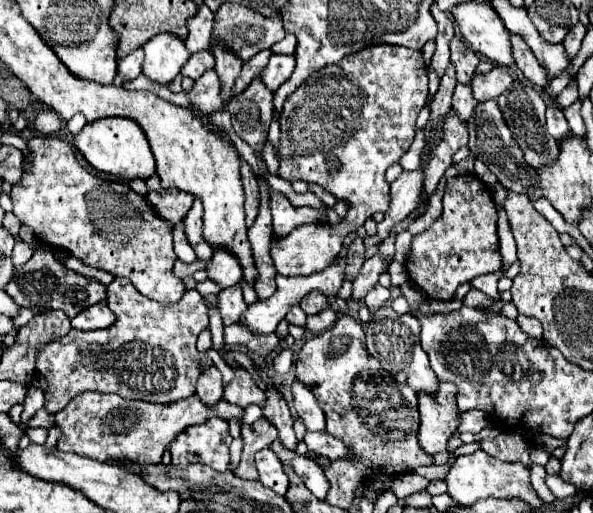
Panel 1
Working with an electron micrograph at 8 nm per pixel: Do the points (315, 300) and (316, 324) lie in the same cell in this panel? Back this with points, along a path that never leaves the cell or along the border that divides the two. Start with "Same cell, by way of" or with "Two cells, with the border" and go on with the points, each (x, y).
Two cells, with the border (307, 317), (315, 316), (316, 314), (322, 312), (322, 310), (326, 310), (326, 308), (329, 307)

